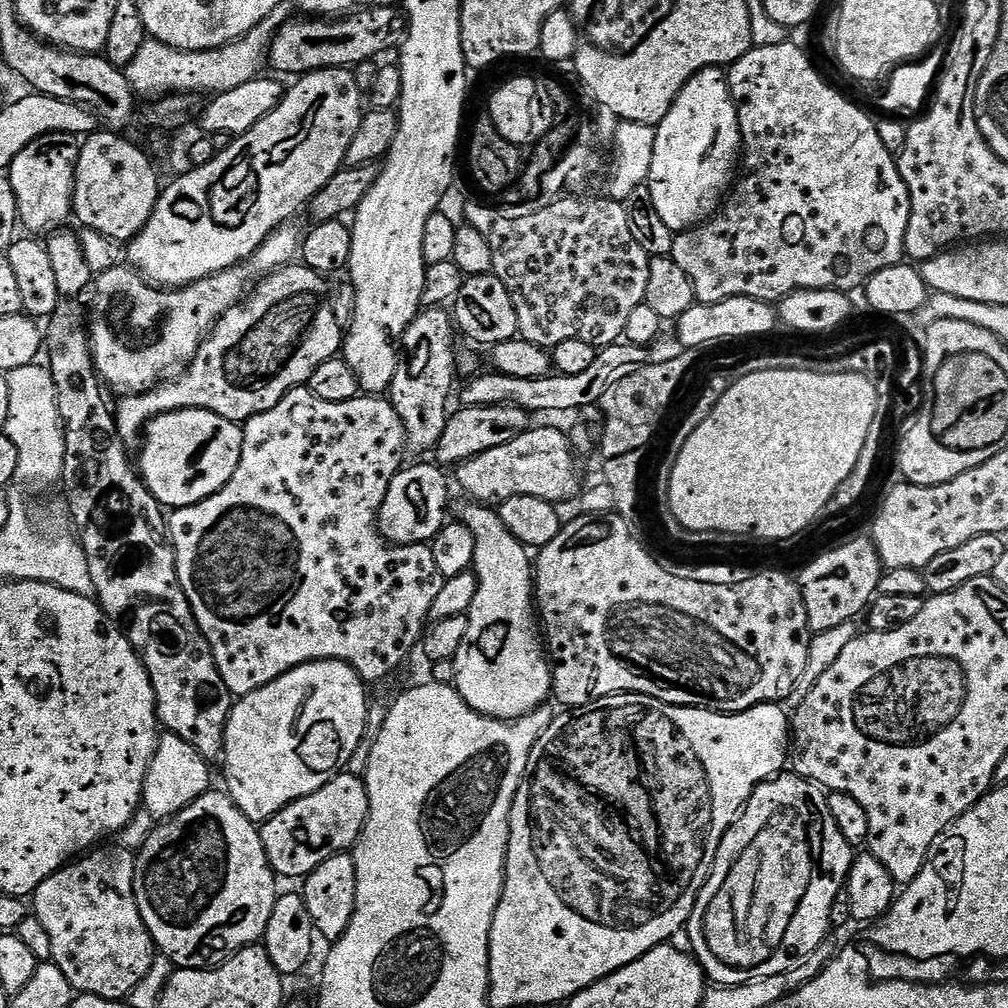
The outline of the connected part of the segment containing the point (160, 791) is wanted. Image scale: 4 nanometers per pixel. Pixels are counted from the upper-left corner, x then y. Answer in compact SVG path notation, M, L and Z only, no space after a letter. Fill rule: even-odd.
M171 734L161 735L158 751L152 759L152 768L144 783L143 807L148 808L156 822L163 822L179 815L184 808L190 806L200 796L205 796L210 790L208 784L212 780L209 761L205 760L190 742Z

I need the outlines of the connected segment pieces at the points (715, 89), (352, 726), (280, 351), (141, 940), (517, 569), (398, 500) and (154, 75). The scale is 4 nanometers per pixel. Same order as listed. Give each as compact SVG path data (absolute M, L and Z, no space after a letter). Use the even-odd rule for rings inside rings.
M704 68L697 76L690 78L688 85L672 103L666 118L656 128L654 162L650 166L646 186L650 190L650 198L654 198L658 215L662 217L662 222L666 222L666 226L670 226L672 233L679 234L687 232L689 228L697 228L716 215L733 187L732 175L735 172L737 175L741 156L740 113L732 100L732 91L728 89L725 69Z
M311 660L233 703L224 735L222 765L228 771L226 791L248 820L263 825L288 804L322 790L326 782L347 769L344 767L355 758L368 728L368 692L364 688L366 681L346 662Z
M293 262L263 277L263 279L253 287L247 299L241 303L235 304L234 307L232 307L232 309L213 326L212 331L201 340L196 359L181 371L184 373L182 373L177 380L168 378L157 384L155 388L150 389L149 392L138 392L125 395L123 399L121 399L124 401L118 406L115 405L116 425L120 431L120 436L124 439L125 445L139 445L142 440L142 433L147 429L149 422L167 412L178 412L182 408L205 408L227 420L247 422L250 417L261 416L263 412L269 412L271 408L278 406L278 402L282 402L282 398L290 390L307 385L308 379L314 374L314 370L318 370L318 366L322 366L322 362L333 359L342 348L342 326L338 322L338 314L336 313L336 306L334 303L334 292L333 289L332 292L328 289L328 284L324 280L327 279L325 279L321 273L315 272L313 268L309 268L300 262Z
M100 846L95 850L89 851L87 854L81 855L75 862L69 862L52 875L46 882L42 882L42 886L37 888L34 893L34 915L37 920L42 922L42 926L46 926L46 934L50 934L52 942L52 960L62 970L62 974L66 974L66 978L70 978L72 987L77 993L86 996L97 996L98 998L106 998L107 1000L123 1001L125 998L131 997L132 992L142 982L142 978L146 978L146 974L151 970L152 963L158 959L158 949L152 940L150 930L146 926L146 922L140 913L140 901L138 896L138 856L131 852L128 848L104 848L108 846Z
M479 502L469 503L462 522L474 534L474 562L472 568L480 581L472 607L468 609L468 640L462 642L462 650L456 655L455 689L475 712L493 716L495 720L517 720L536 709L545 707L553 695L552 665L542 643L538 627L538 608L534 603L534 560L502 522L495 507Z
M435 462L401 468L386 490L386 502L380 507L380 535L389 544L428 544L449 523L448 476Z
M291 3L278 6L254 30L250 30L240 40L221 48L210 50L178 50L174 46L166 46L166 42L158 42L151 38L144 41L142 50L138 50L134 62L124 69L137 97L170 96L173 94L219 94L226 90L234 90L234 86L246 86L246 82L261 79L260 72L270 64L272 43L283 24L287 24L293 15ZM292 12L292 13L291 13Z

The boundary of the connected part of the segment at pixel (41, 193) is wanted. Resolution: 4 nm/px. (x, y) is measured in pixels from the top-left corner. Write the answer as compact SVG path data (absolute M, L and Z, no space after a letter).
M50 134L30 142L18 158L6 169L6 175L10 186L14 186L14 198L18 198L18 210L20 211L20 223L25 233L36 238L47 238L54 232L61 231L64 224L74 216L72 203L74 202L74 190L76 189L76 171L80 162L81 141L70 134Z

